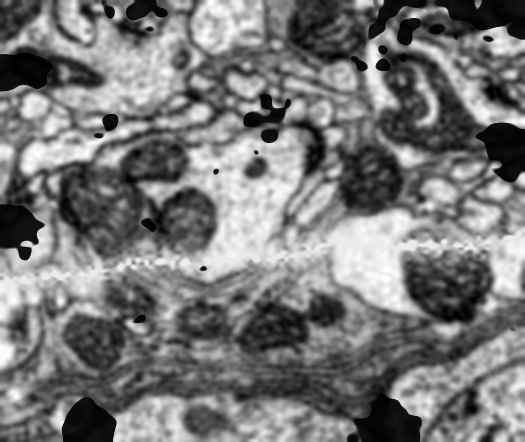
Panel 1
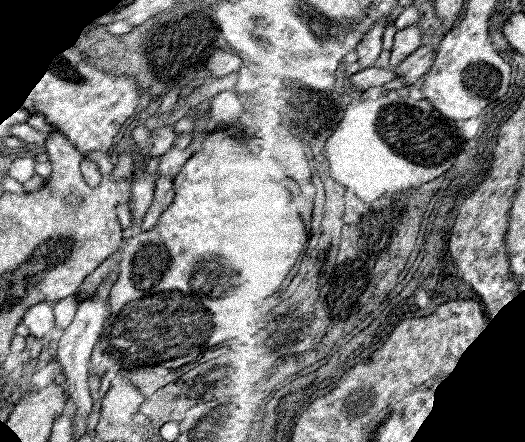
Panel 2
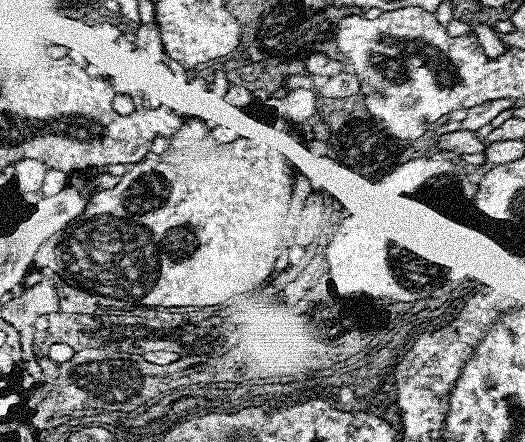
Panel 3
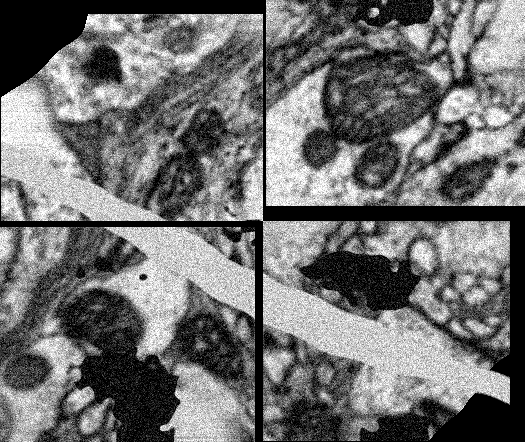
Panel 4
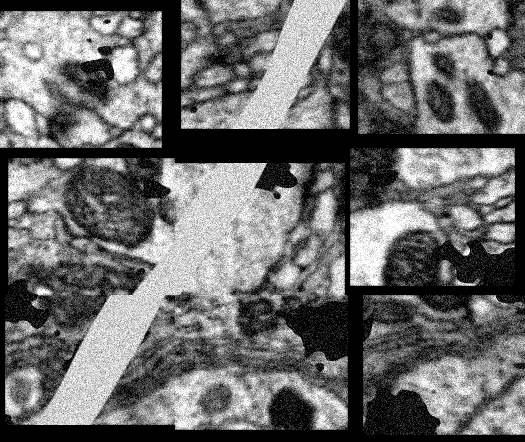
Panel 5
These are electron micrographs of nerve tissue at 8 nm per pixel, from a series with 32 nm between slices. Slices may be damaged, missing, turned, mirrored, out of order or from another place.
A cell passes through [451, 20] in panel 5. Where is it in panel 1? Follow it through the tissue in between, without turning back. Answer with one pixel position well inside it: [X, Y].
[459, 25]

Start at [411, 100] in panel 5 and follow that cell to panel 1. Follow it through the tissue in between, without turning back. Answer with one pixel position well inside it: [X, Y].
[358, 109]

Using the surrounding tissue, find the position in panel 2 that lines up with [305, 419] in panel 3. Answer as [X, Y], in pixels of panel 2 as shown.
[402, 344]

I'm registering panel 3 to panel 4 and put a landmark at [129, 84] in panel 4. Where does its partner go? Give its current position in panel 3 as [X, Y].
[309, 420]

